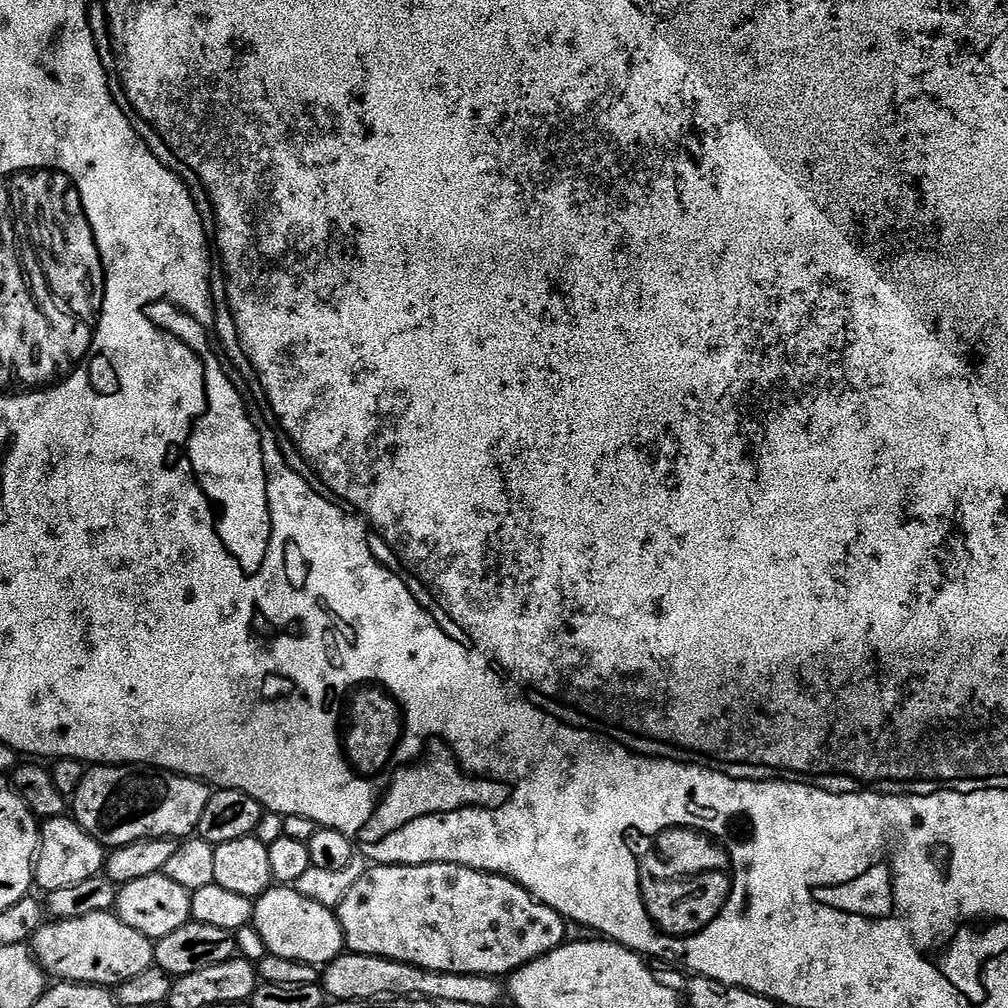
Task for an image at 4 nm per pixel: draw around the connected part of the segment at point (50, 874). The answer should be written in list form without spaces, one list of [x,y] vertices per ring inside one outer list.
[[[71,815],[55,816],[52,820],[43,821],[40,829],[40,846],[38,859],[34,864],[34,884],[37,889],[41,888],[44,894],[54,890],[62,890],[66,886],[74,886],[78,882],[86,882],[86,878],[94,878],[101,875],[106,868],[106,849],[104,845],[96,841],[90,834],[82,830]]]

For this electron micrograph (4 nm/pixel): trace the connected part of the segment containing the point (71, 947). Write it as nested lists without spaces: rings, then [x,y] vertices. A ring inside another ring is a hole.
[[[115,911],[46,922],[32,935],[30,947],[44,975],[56,982],[119,986],[156,963],[154,941],[126,926]]]

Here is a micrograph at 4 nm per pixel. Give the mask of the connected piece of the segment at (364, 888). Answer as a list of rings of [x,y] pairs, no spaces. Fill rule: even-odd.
[[[382,864],[369,867],[354,882],[354,887],[342,898],[338,909],[340,925],[344,931],[344,943],[349,953],[358,956],[380,956],[384,960],[393,960],[399,964],[413,964],[416,968],[425,968],[427,972],[445,972],[455,976],[490,976],[504,978],[513,972],[517,972],[522,966],[526,966],[531,960],[539,956],[550,954],[554,949],[565,943],[568,935],[568,924],[564,917],[559,916],[550,906],[538,902],[520,884],[505,876],[494,876],[491,872],[479,872],[466,866],[457,864]]]

